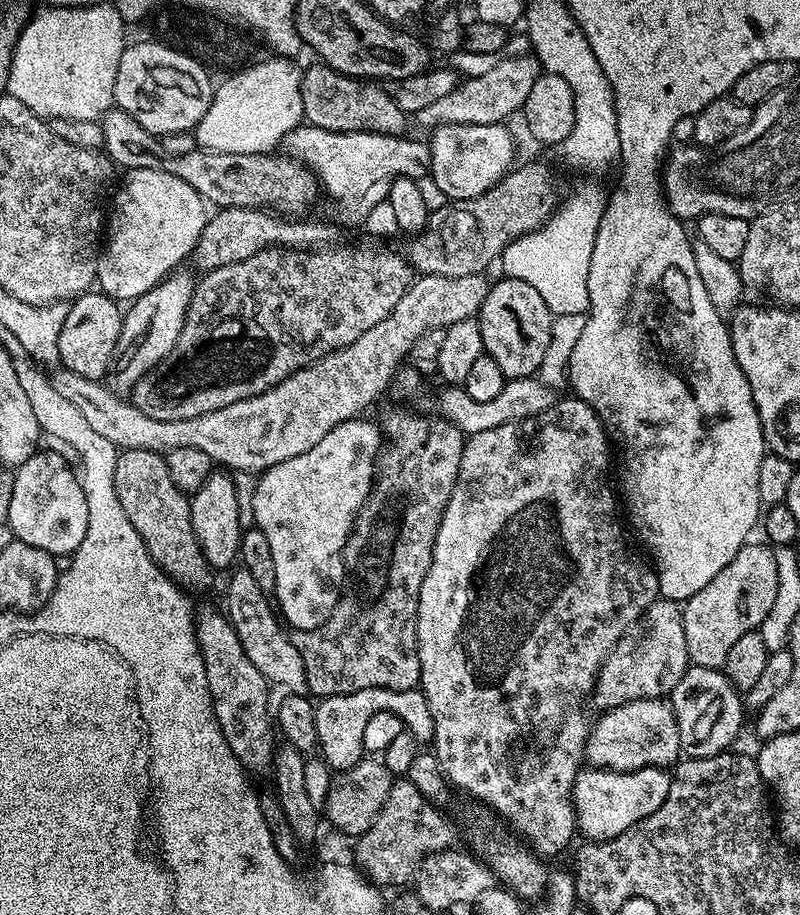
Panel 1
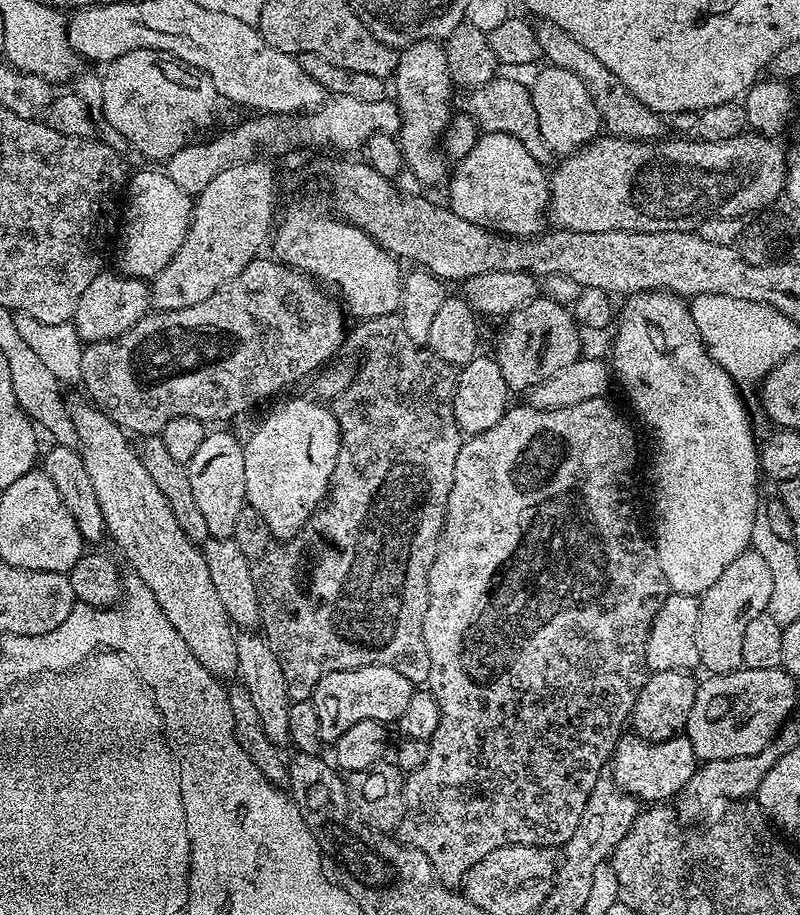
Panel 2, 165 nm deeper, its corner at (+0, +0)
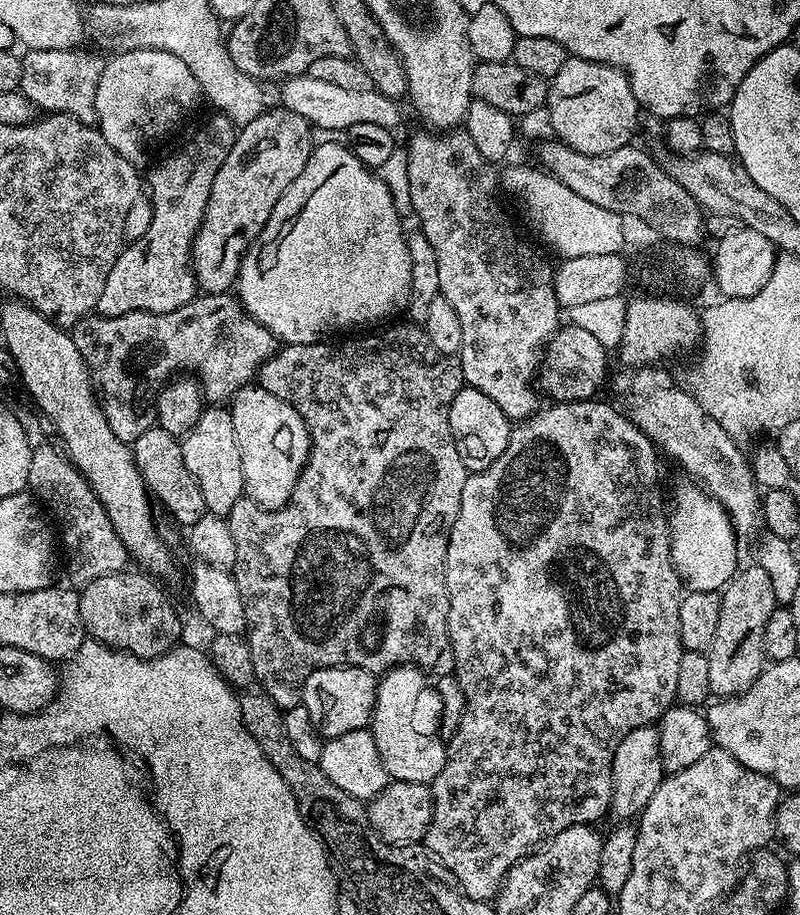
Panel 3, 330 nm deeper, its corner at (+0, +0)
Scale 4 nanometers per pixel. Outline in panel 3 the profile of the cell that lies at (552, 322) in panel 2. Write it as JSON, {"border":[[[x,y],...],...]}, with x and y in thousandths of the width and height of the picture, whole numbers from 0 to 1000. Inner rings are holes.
{"border":[[[714,352],[706,353],[696,358],[694,365],[685,372],[683,379],[678,385],[678,397],[673,403],[673,424],[681,434],[686,433],[686,438],[699,439],[701,442],[716,442],[724,437],[738,437],[746,432],[745,428],[750,422],[756,421],[760,407],[760,389],[761,381],[753,378],[753,374],[748,374],[748,369],[743,369],[743,365],[728,361],[728,356]]]}

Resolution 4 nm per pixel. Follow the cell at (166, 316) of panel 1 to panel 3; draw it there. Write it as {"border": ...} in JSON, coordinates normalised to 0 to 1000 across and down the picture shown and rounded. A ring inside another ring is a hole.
{"border":[[[349,121],[328,122],[311,137],[301,139],[288,168],[283,168],[283,177],[278,177],[273,190],[268,190],[268,203],[263,203],[258,234],[253,238],[248,256],[240,262],[240,295],[245,299],[245,309],[251,320],[280,321],[294,311],[295,304],[300,301],[300,283],[306,273],[333,247],[348,216],[363,203],[363,199],[368,199],[368,195],[378,190],[378,181],[383,181],[388,173],[393,161],[389,153],[391,137],[378,129],[378,125]]]}

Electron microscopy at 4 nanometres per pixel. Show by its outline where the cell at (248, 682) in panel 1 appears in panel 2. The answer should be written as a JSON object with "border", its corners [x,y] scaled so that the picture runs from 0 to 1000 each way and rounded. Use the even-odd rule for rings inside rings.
{"border":[[[90,442],[85,451],[95,467],[98,493],[103,505],[108,505],[108,518],[113,518],[113,527],[118,527],[118,540],[123,540],[123,553],[128,553],[128,566],[134,583],[140,586],[153,607],[160,611],[164,624],[193,649],[198,662],[203,662],[203,671],[213,675],[213,684],[228,693],[228,702],[238,706],[238,715],[253,723],[253,728],[265,739],[288,741],[295,739],[298,728],[298,706],[295,705],[296,687],[290,677],[283,671],[283,662],[273,654],[273,645],[268,645],[268,635],[263,632],[263,619],[258,619],[258,610],[251,596],[244,595],[228,579],[223,566],[218,566],[218,557],[213,557],[213,549],[198,536],[193,522],[183,518],[183,509],[173,501],[169,489],[154,468],[125,449],[119,442]]]}

